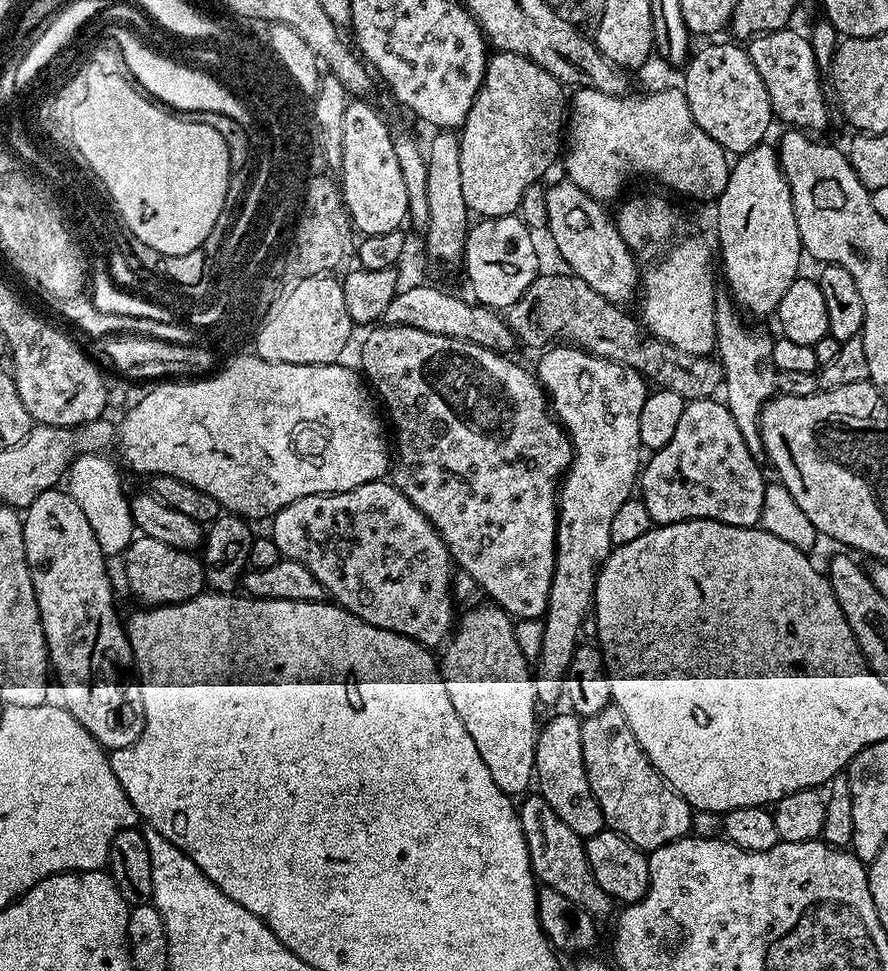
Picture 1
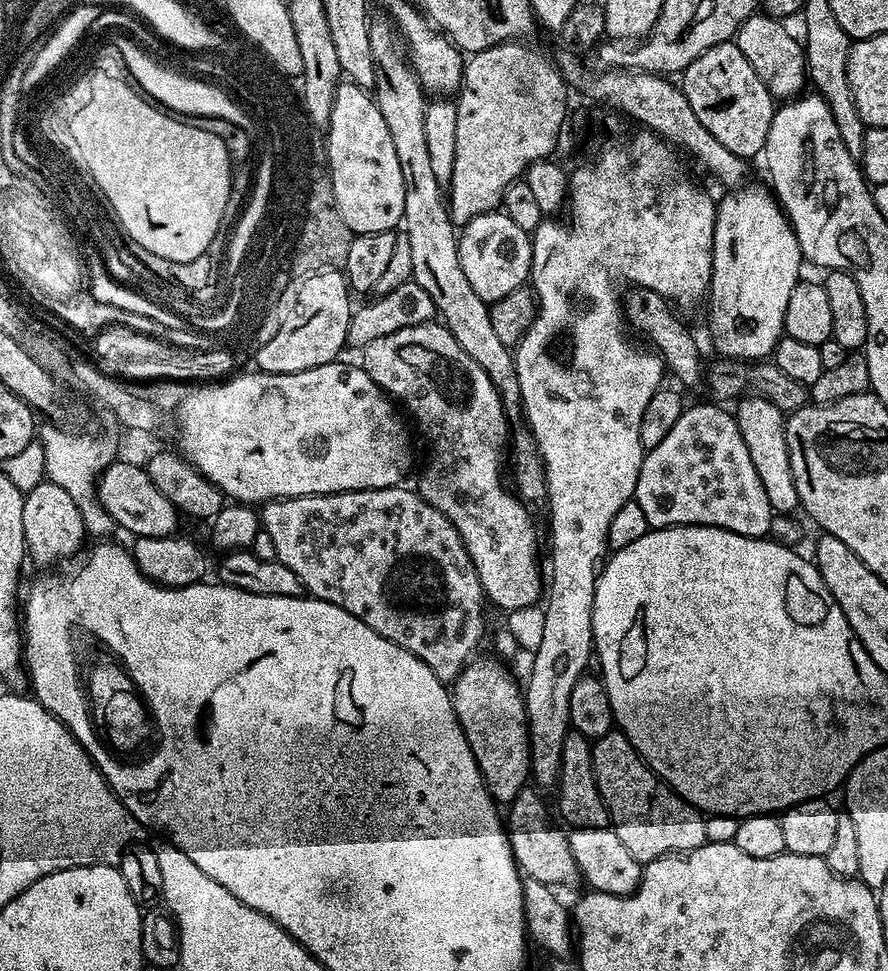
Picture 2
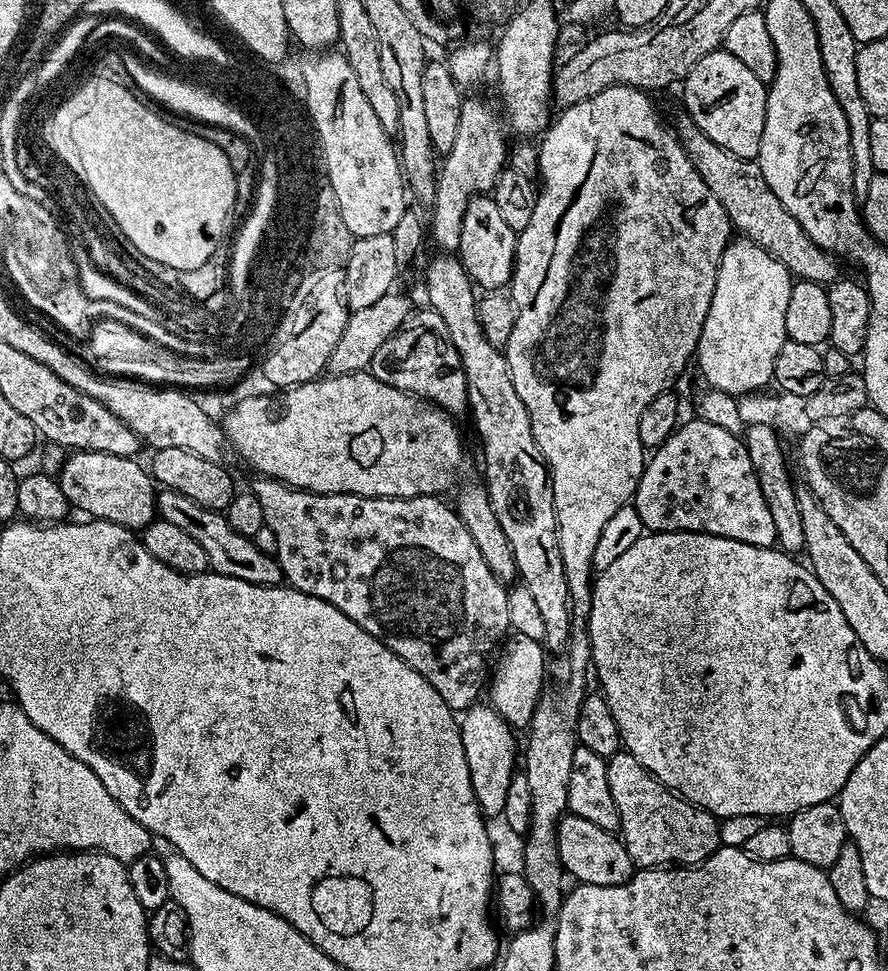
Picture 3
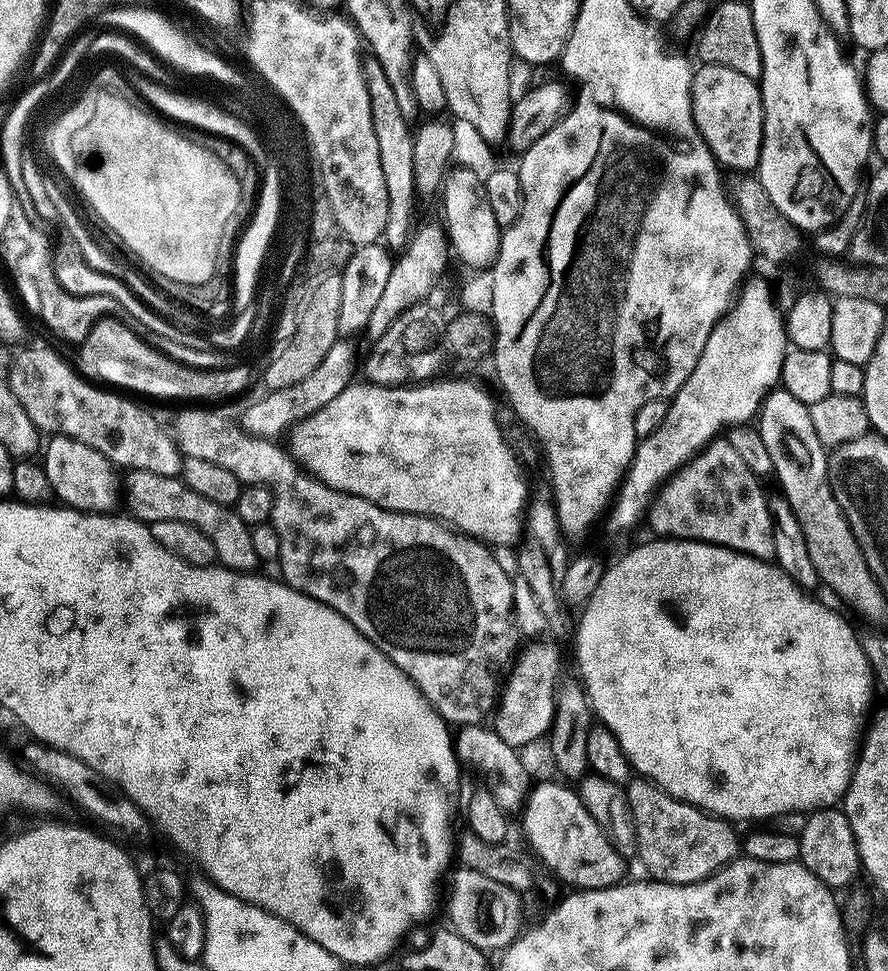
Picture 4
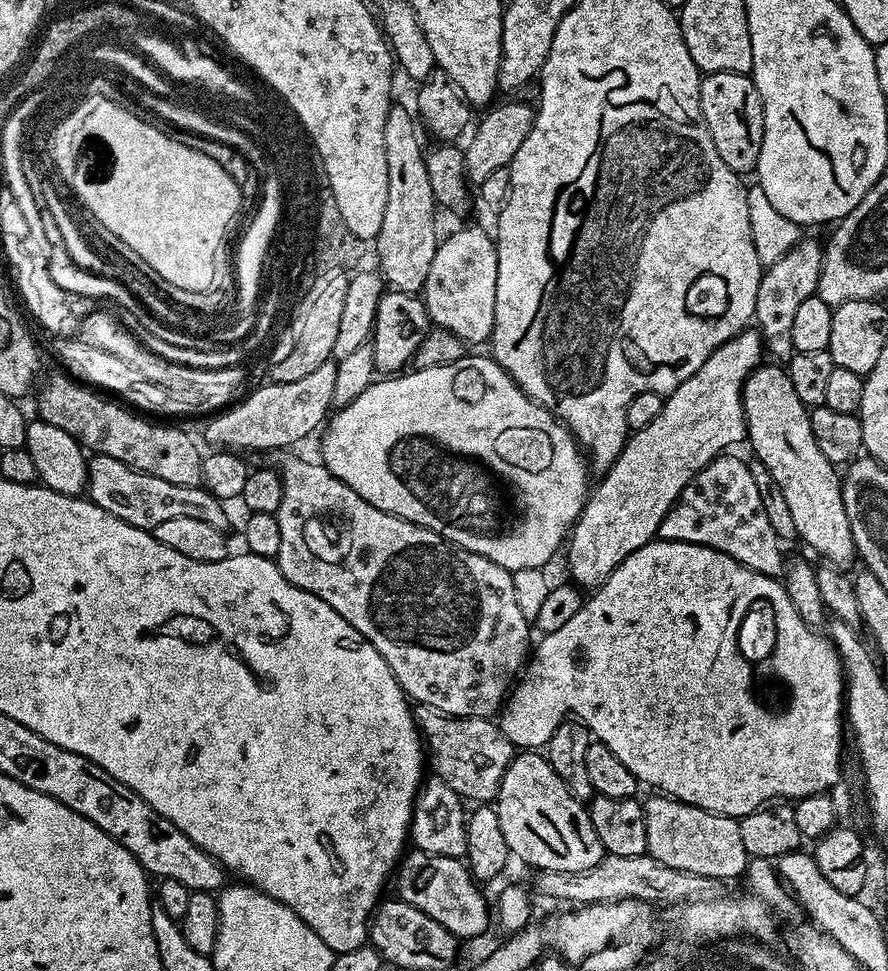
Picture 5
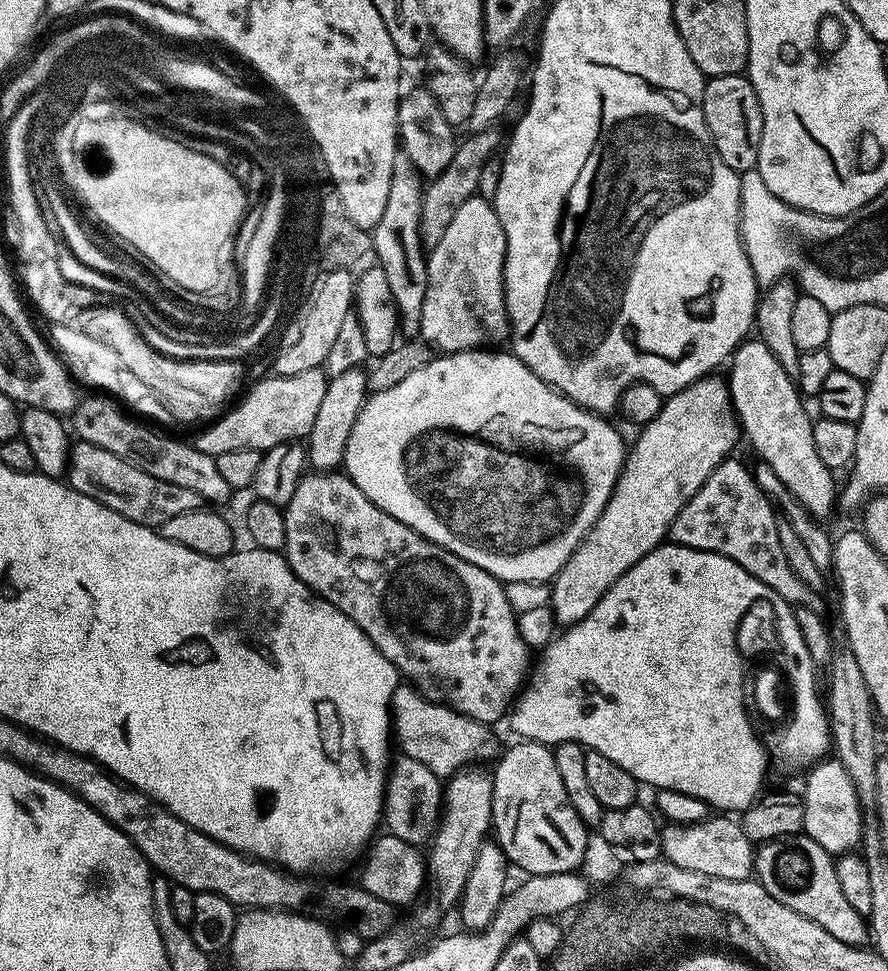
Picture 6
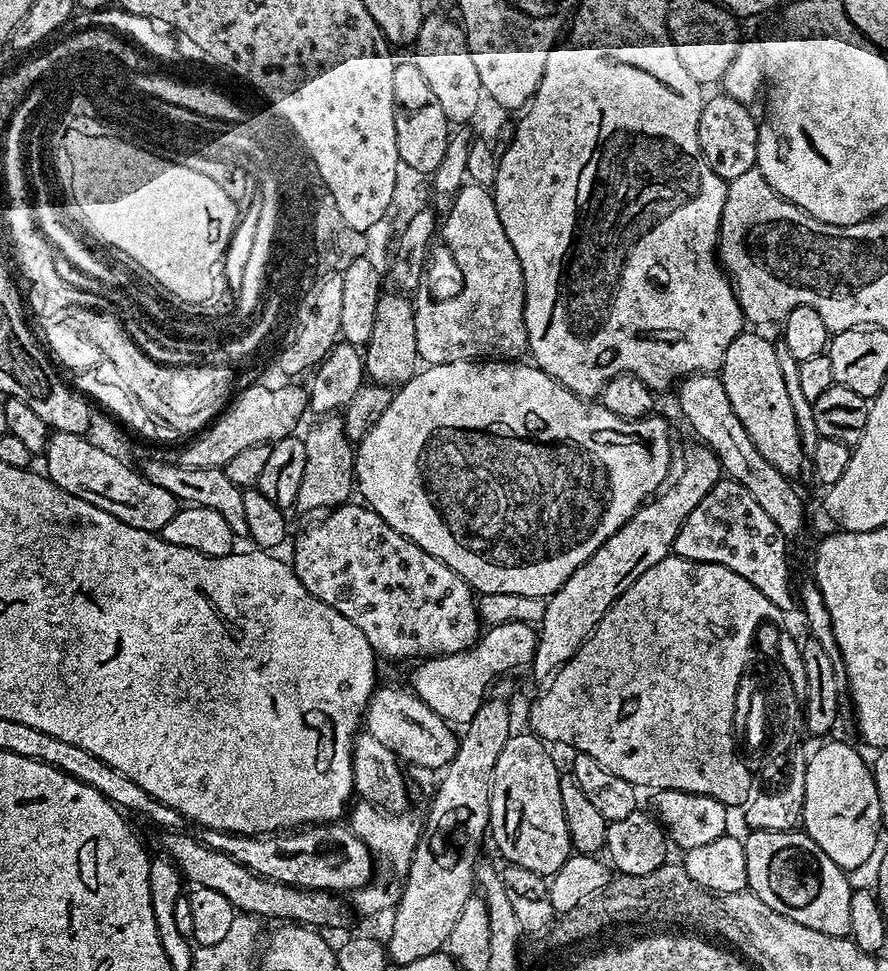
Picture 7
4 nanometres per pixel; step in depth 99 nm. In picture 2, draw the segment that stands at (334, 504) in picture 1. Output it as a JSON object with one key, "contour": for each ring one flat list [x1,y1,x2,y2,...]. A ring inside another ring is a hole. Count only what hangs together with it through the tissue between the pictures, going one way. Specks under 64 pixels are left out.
{"contour":[[404,487,367,488,365,492,331,492,328,496,290,496,283,500,265,503,259,509,260,523,262,530,266,534,270,534,270,538,274,542,276,559,290,570,294,570,305,593,311,594,317,601,333,604,346,610,351,616,357,616,359,620,366,622,366,626,370,626,370,630,382,634,382,638,390,638,390,642,410,650,410,654,422,658,422,662,426,662,426,666,430,666,430,670,434,670,437,678,448,686,460,677,464,667,477,655,476,647,479,646,480,639,484,636,486,597,484,588,480,585,474,562,470,558,464,545,464,539,458,534,458,530,437,508,423,500,419,491,412,489,411,492,410,489]]}

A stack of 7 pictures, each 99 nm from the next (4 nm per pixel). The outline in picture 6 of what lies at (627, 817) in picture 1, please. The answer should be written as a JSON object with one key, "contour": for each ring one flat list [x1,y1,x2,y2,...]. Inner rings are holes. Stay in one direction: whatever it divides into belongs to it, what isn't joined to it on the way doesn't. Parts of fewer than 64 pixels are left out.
{"contour":[[712,814,696,823,669,823,666,828,660,832,660,851,663,859,674,866,682,866,682,870,694,870,698,874,710,874,714,878,747,880,753,875,754,845,731,815]]}

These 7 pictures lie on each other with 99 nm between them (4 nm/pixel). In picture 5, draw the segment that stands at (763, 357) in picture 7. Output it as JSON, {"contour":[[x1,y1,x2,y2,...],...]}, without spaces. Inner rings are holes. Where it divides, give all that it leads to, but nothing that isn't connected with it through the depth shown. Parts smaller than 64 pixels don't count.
{"contour":[[765,363,758,366,744,381,744,418,746,421,746,440,752,443,756,451,755,457,765,464,782,488,786,497,787,509,794,518,797,534,801,541,805,540,818,557,834,565,847,566,851,560,857,559,856,543,850,530,850,518,846,518,846,506,842,498,842,479,838,473,837,465,832,464,818,450,818,442,814,438,814,430,810,426,810,412,806,405,794,394,794,386,790,386,790,378,783,367,775,363]]}

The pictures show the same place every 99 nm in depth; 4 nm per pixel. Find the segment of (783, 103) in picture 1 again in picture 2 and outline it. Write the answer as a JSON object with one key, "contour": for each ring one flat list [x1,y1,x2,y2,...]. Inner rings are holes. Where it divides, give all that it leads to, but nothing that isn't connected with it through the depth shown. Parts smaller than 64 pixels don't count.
{"contour":[[753,14,750,18,746,18,746,22,742,22,734,37,734,42,738,50,742,50,746,62,754,66,754,74,762,78,762,86,766,86,768,93,780,102,799,97,809,83,804,45,797,37,796,40,792,37,791,30,784,24,787,23,775,16]]}

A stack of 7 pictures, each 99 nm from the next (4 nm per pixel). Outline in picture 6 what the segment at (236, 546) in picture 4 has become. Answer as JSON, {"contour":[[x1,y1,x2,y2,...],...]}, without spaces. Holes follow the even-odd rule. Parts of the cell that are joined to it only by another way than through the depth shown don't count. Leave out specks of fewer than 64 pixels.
{"contour":[[83,442,71,445,66,480,74,490,86,494,86,498,94,498,119,516,126,517,130,522,145,524,148,528,156,528,174,518,174,514,186,514,191,508,199,508,202,504,200,496,192,490,162,482,122,462,122,458,110,454,110,450]]}

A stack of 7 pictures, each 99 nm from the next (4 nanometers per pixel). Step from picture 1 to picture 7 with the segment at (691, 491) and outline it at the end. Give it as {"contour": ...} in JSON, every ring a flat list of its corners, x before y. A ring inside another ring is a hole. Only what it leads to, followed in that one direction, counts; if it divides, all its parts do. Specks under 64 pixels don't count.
{"contour":[[722,478,690,510,690,514,682,522,682,530,672,543,672,552,687,560,697,560,707,564,726,566,734,570,734,574,742,574,746,582,750,582,778,610,785,614,797,611,798,599,794,591,794,580,788,573,788,548,786,538,779,532,773,519,758,506,757,499,750,490,738,481]]}

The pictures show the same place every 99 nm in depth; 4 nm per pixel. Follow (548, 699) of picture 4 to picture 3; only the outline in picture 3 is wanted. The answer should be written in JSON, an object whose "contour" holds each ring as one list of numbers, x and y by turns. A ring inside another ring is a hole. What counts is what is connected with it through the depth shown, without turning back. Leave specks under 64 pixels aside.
{"contour":[[512,634,503,641,495,657,494,667,490,672,490,692,492,688,490,704,514,730,527,729,532,722,532,711,536,709,540,693,545,687,543,655,545,656,545,653,542,651,541,641,526,638,526,634]]}

